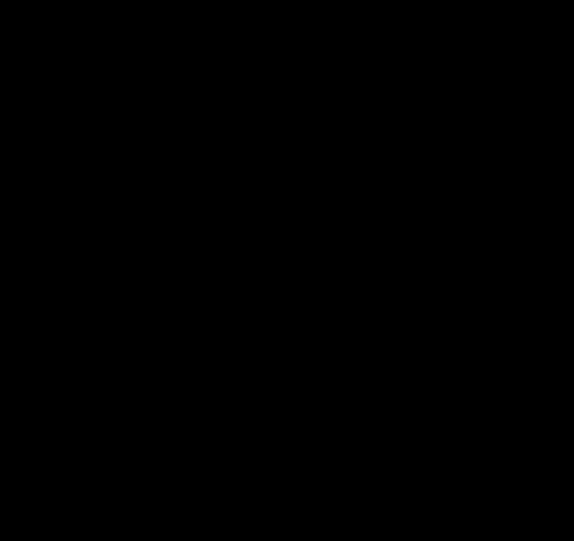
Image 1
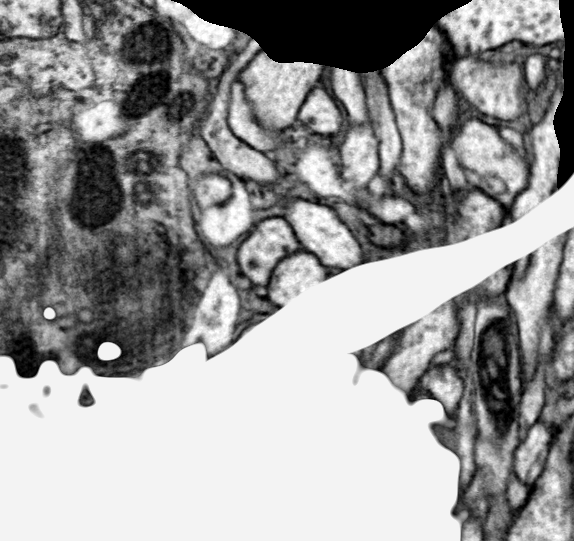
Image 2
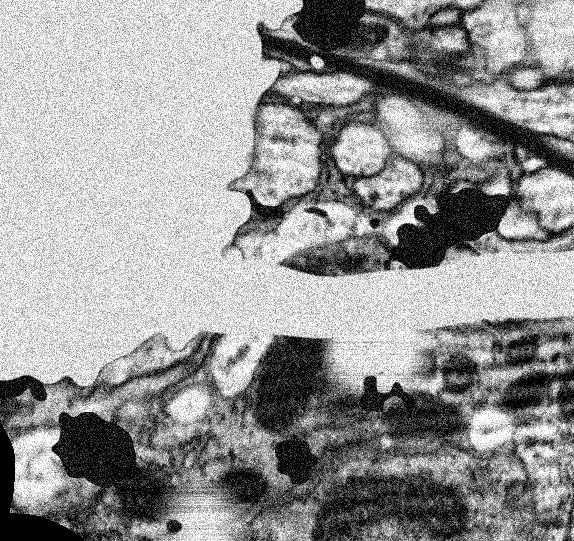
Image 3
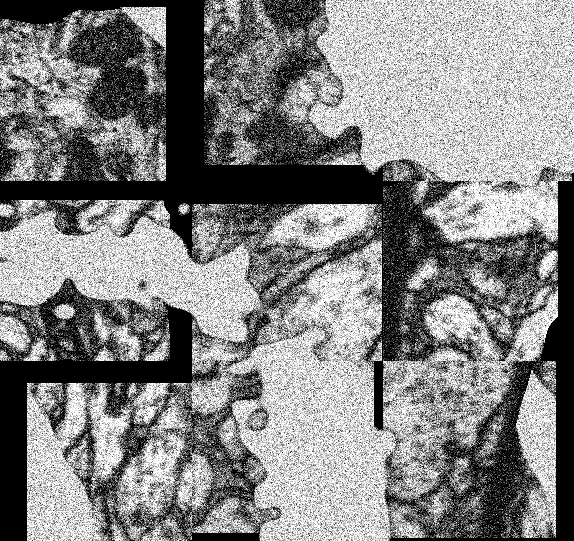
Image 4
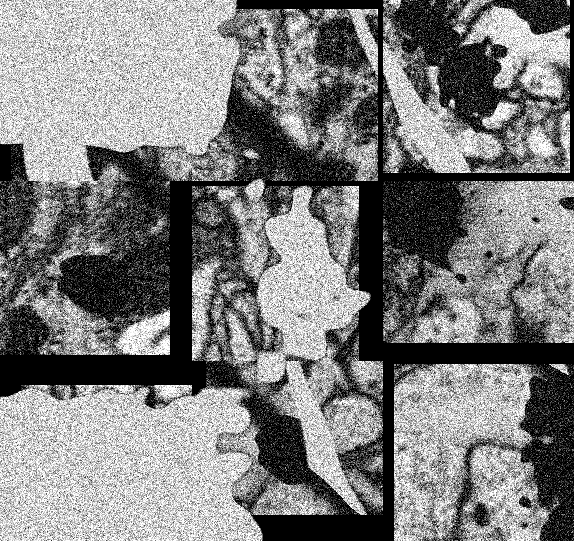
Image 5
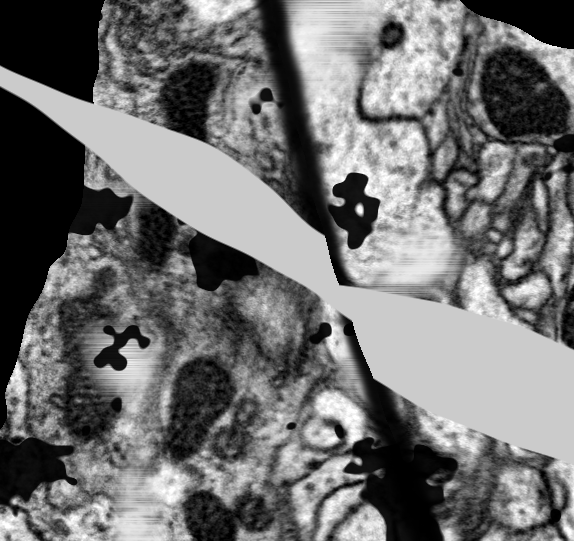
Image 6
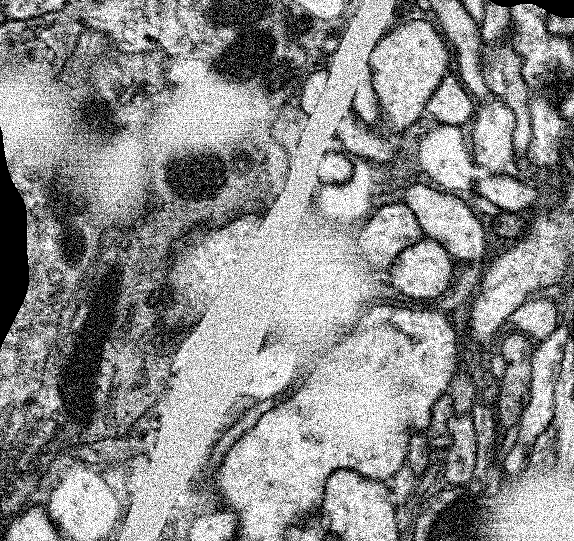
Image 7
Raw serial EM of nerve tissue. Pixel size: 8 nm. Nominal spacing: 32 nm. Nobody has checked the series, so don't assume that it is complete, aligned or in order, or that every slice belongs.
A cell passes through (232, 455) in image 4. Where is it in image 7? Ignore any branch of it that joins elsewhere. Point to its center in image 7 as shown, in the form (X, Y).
(393, 227)

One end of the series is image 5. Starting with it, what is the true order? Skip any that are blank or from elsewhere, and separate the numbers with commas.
5, 3, 2, 6, 4, 7

